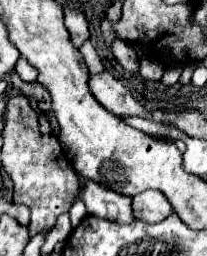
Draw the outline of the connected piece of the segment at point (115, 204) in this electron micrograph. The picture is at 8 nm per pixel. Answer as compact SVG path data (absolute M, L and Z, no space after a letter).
M83 177L81 199L87 207L87 213L91 213L91 215L119 221L119 223L135 221L135 217L131 213L131 197L105 189L99 183L95 183L93 179Z

